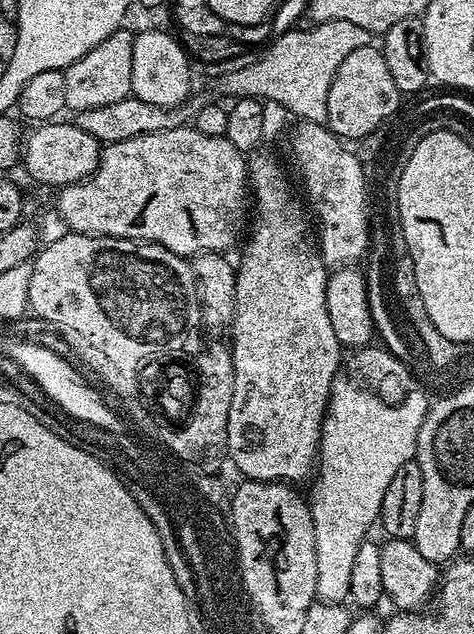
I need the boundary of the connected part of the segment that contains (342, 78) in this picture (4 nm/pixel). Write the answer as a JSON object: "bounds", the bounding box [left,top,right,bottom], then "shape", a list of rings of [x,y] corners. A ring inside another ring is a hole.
{"bounds":[325,45,400,141],"shape":[[[371,45],[364,49],[355,49],[336,69],[336,77],[332,77],[332,89],[328,89],[328,113],[325,126],[343,141],[359,141],[376,130],[383,123],[393,120],[398,111],[400,93],[396,89],[396,81],[392,81],[392,73],[388,73],[388,61],[384,61],[381,50]]]}

